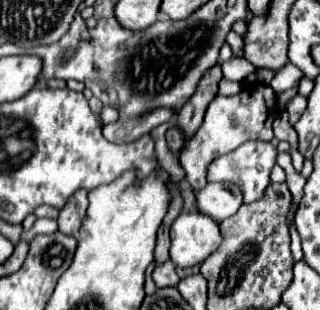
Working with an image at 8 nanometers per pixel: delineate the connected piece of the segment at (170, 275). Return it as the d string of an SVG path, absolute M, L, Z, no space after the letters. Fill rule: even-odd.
M170 259L154 267L152 279L154 279L154 283L156 283L158 289L160 289L160 287L174 287L174 285L178 285L178 281L180 281L178 275L176 275L174 263L172 263Z

